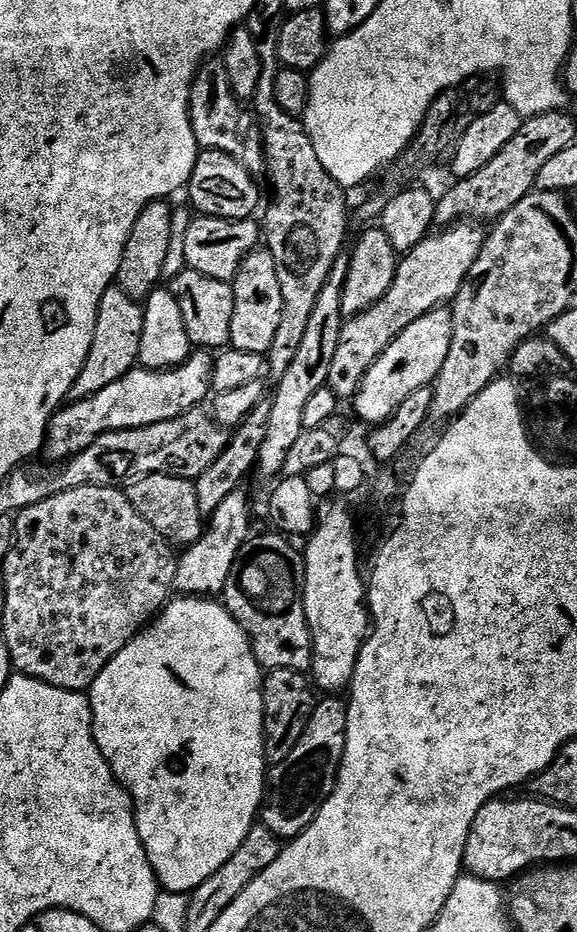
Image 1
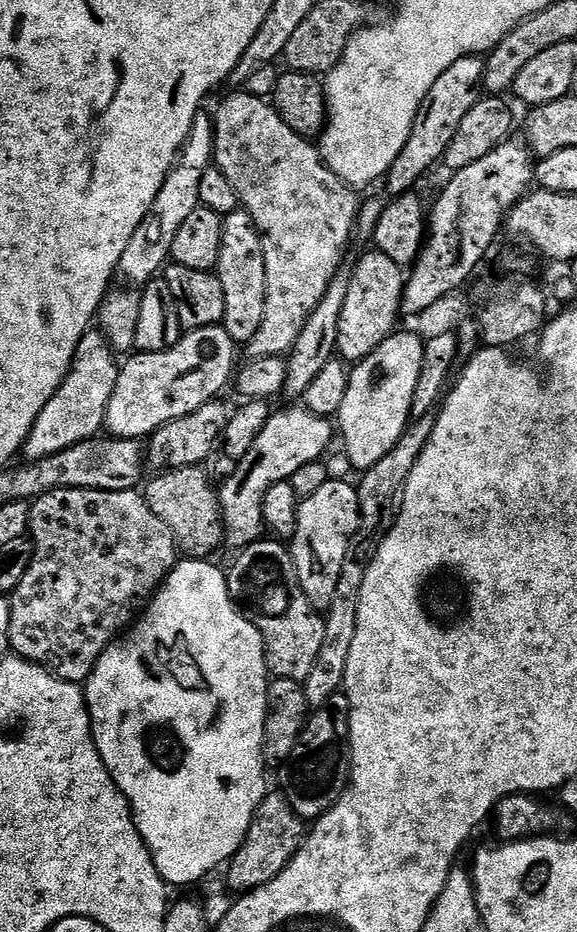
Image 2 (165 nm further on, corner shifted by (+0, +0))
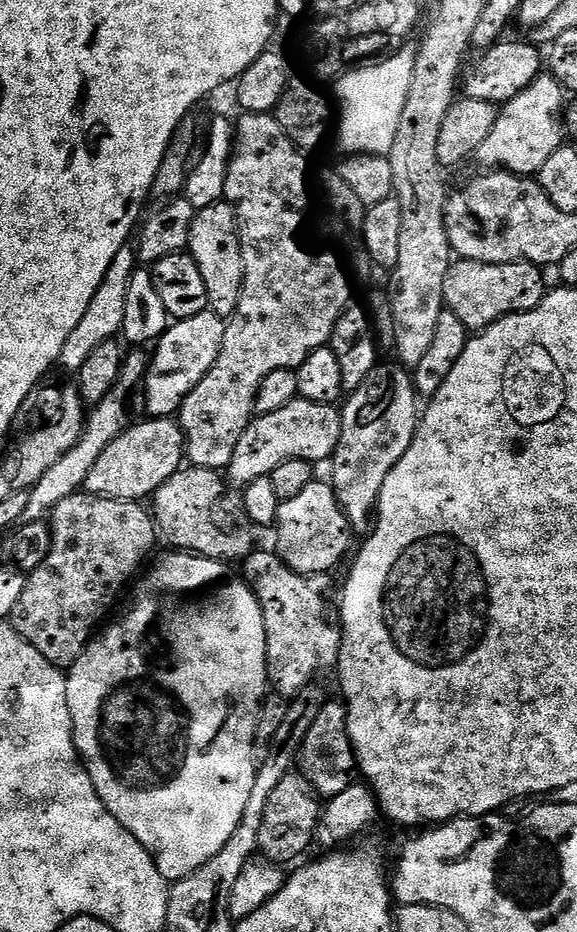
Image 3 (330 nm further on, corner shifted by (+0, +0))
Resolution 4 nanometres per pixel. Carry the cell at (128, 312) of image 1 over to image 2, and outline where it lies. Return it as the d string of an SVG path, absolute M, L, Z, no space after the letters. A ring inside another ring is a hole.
M89 330L78 342L78 350L74 350L74 358L70 370L64 375L59 390L42 406L42 414L34 422L30 434L22 449L25 461L50 458L50 454L58 454L68 450L70 446L78 446L78 442L86 442L101 435L105 427L104 415L110 402L110 394L114 394L114 382L118 371L117 361L110 351L105 338L98 330Z

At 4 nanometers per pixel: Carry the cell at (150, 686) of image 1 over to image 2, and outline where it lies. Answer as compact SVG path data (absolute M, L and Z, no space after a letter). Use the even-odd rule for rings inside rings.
M184 558L165 576L163 584L156 589L147 601L142 615L121 635L112 641L98 658L94 670L86 681L86 703L92 719L92 740L96 743L98 754L118 786L121 794L127 798L134 818L134 826L148 847L150 858L164 883L196 884L204 880L216 867L227 865L238 846L250 830L250 822L264 801L264 723L268 713L268 686L270 673L264 659L262 634L251 624L248 617L234 603L234 597L228 591L228 576L220 573L207 559L193 560Z

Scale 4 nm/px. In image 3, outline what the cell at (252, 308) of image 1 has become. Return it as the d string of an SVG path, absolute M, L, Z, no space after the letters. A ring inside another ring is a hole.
M227 202L211 204L199 209L190 226L190 238L186 249L189 256L198 262L198 271L206 285L209 309L222 317L229 317L238 310L238 298L242 294L242 246L240 226L236 219L236 209Z

